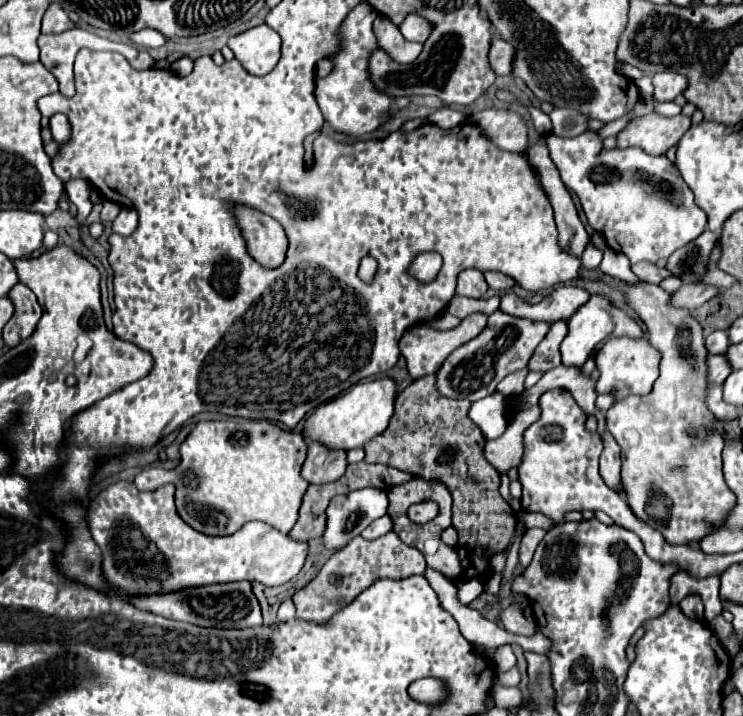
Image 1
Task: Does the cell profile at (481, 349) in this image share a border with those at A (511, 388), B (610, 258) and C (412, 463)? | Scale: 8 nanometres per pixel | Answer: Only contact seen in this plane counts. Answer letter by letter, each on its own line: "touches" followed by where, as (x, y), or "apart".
A: touches (509, 374)
B: apart
C: touches (447, 396)

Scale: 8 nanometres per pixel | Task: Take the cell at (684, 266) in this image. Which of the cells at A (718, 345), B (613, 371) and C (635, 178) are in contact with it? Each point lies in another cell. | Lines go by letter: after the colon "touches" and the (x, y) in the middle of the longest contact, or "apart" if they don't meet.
A: apart
B: apart
C: touches (686, 244)

